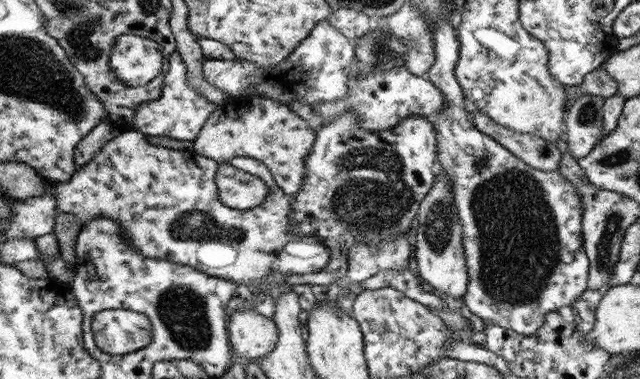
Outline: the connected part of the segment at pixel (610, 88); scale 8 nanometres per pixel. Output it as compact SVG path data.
M604 65L599 69L595 69L589 73L580 85L566 85L566 110L580 97L582 94L597 95L606 98L613 96L619 92L619 85L614 78L609 76Z

